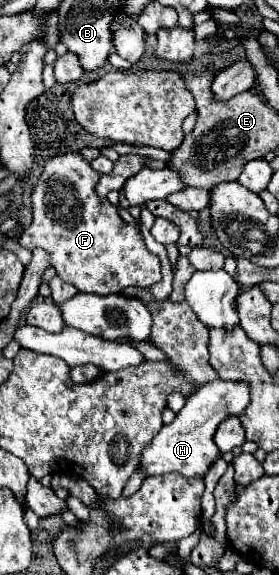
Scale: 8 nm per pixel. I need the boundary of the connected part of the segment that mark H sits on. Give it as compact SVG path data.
M210 381L202 385L198 391L186 399L186 405L176 413L176 419L170 425L164 425L160 433L150 441L150 445L142 451L142 461L138 469L144 477L164 475L164 473L180 473L184 477L206 475L212 461L220 457L218 447L214 445L216 427L230 415L240 415L250 403L250 385L244 381Z

